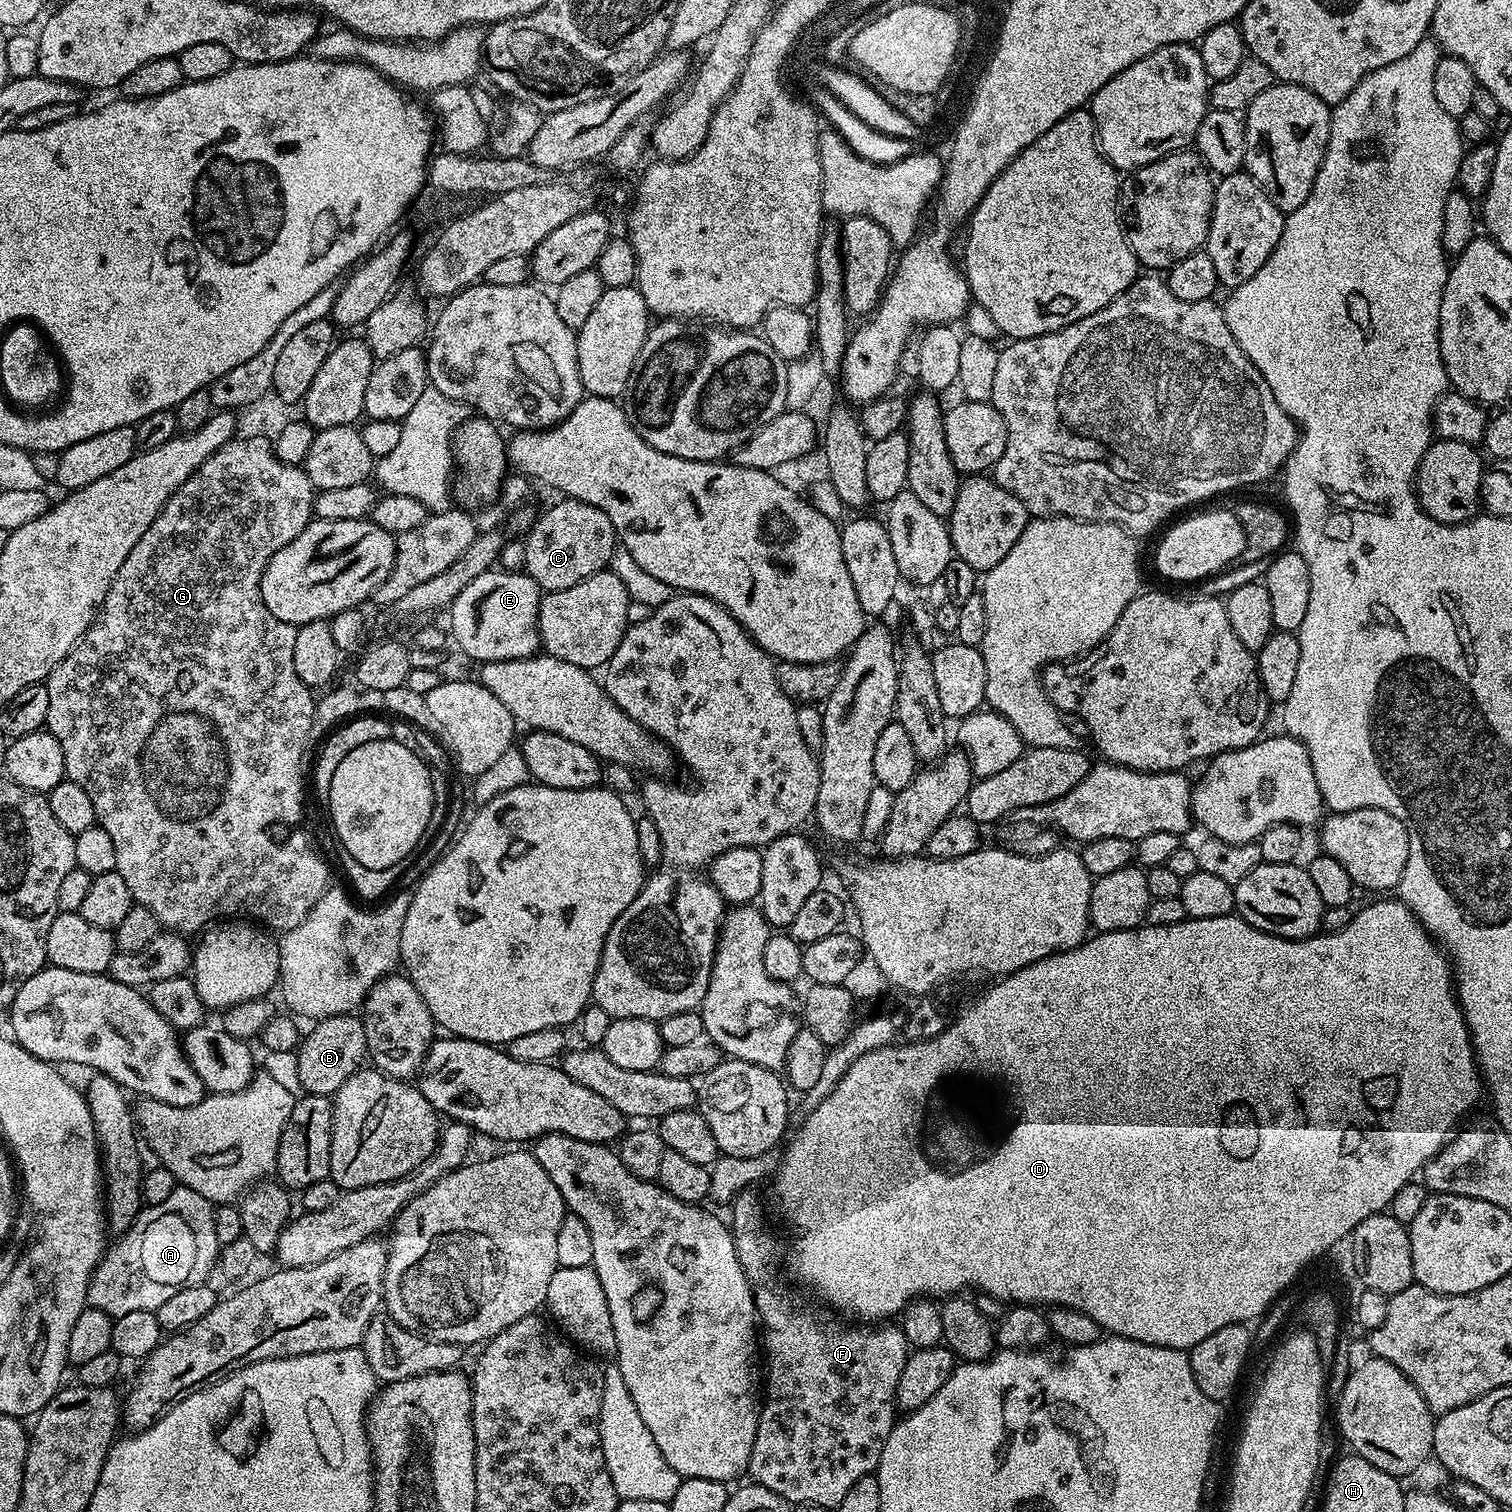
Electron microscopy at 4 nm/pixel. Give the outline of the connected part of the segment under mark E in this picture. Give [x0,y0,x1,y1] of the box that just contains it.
[450,570,542,664]

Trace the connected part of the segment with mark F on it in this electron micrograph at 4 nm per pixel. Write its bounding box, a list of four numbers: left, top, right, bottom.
[730,1190,910,1510]

